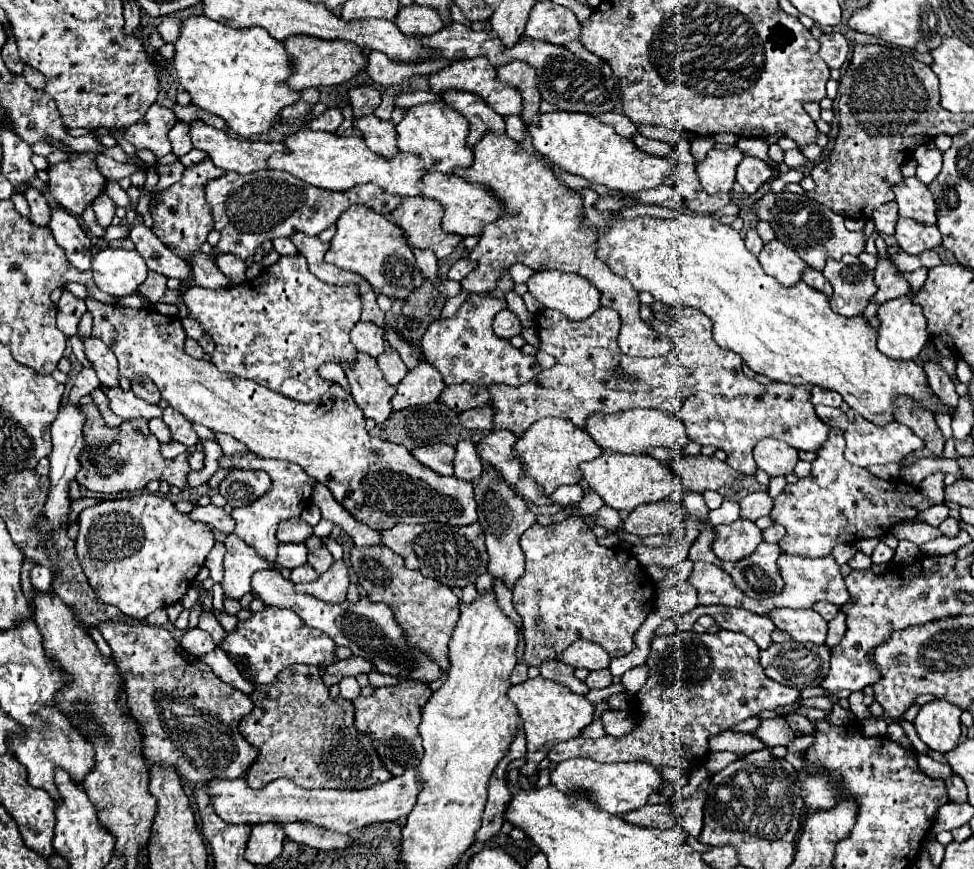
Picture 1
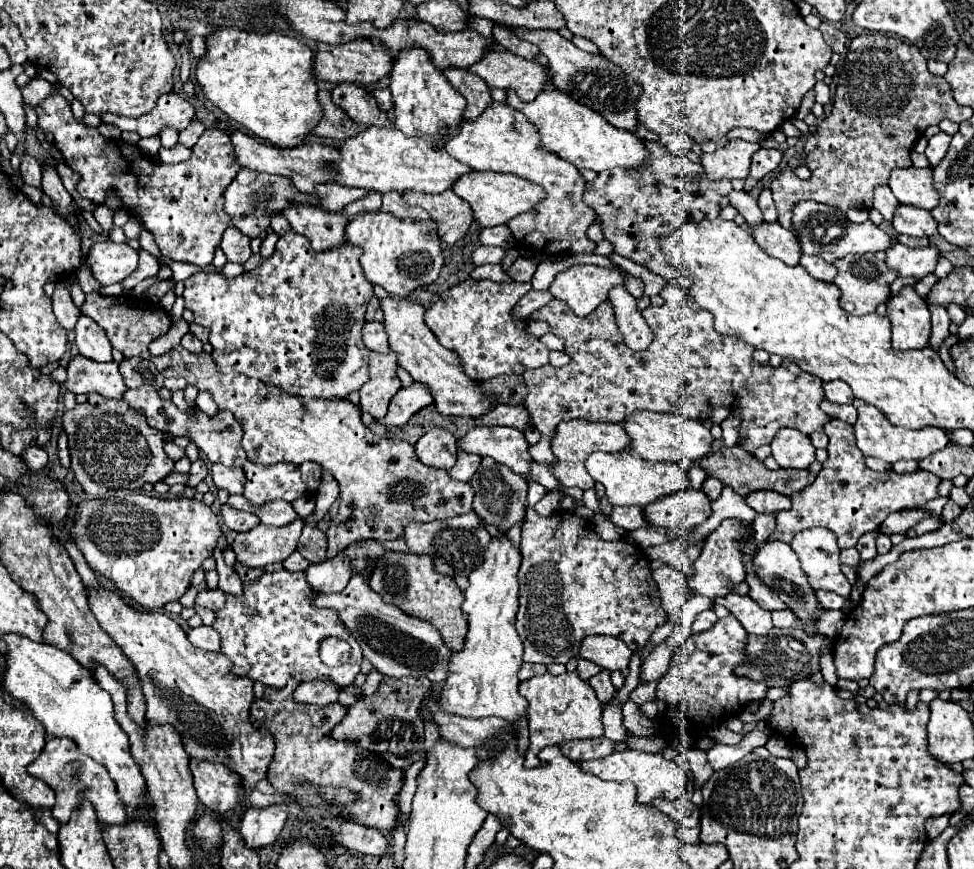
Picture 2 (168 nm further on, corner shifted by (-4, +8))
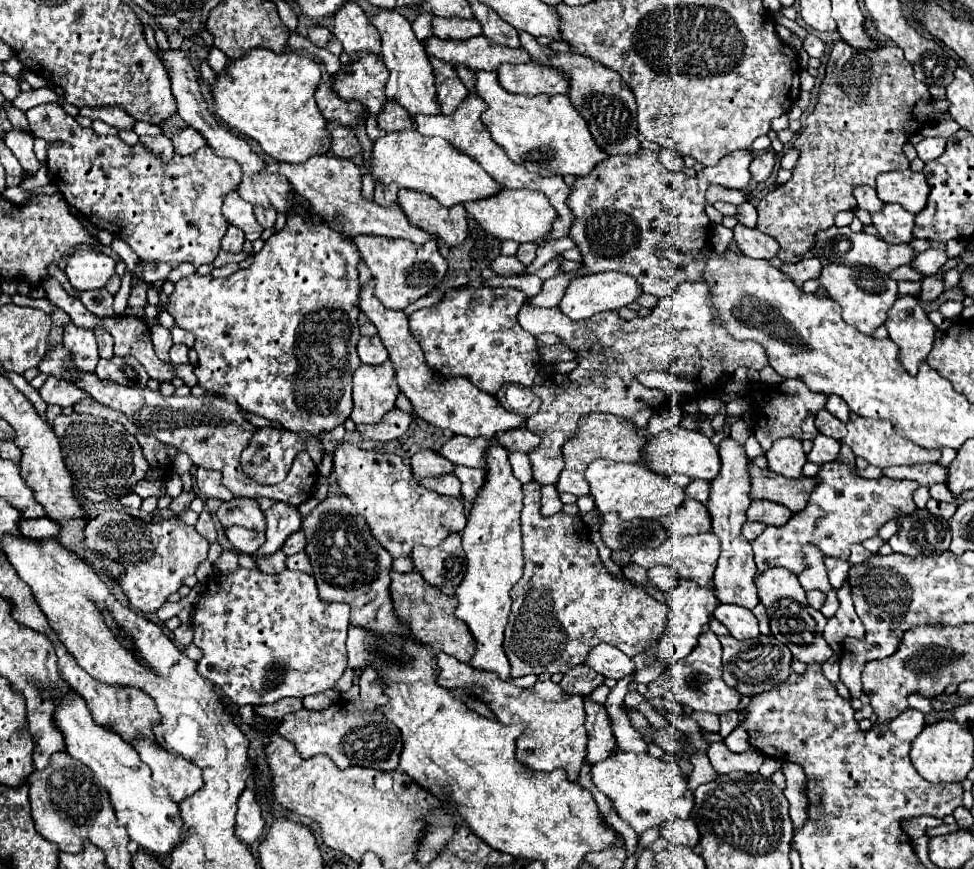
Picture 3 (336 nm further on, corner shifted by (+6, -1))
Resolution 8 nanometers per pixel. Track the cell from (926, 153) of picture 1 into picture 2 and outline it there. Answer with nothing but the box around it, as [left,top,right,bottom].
[925,133,951,167]

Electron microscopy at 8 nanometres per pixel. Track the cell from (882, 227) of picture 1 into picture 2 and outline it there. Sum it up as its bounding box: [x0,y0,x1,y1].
[873,187,899,221]

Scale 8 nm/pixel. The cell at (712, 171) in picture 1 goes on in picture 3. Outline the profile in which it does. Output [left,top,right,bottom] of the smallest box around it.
[697,150,753,188]

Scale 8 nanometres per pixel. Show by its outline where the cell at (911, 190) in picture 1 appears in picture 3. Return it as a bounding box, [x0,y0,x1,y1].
[877,168,929,214]

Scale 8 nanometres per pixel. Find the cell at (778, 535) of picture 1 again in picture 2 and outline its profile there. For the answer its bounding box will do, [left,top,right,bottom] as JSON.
[753,513,775,545]

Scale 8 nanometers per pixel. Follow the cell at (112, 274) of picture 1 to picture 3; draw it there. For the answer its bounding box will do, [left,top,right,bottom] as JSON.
[65,250,115,292]

